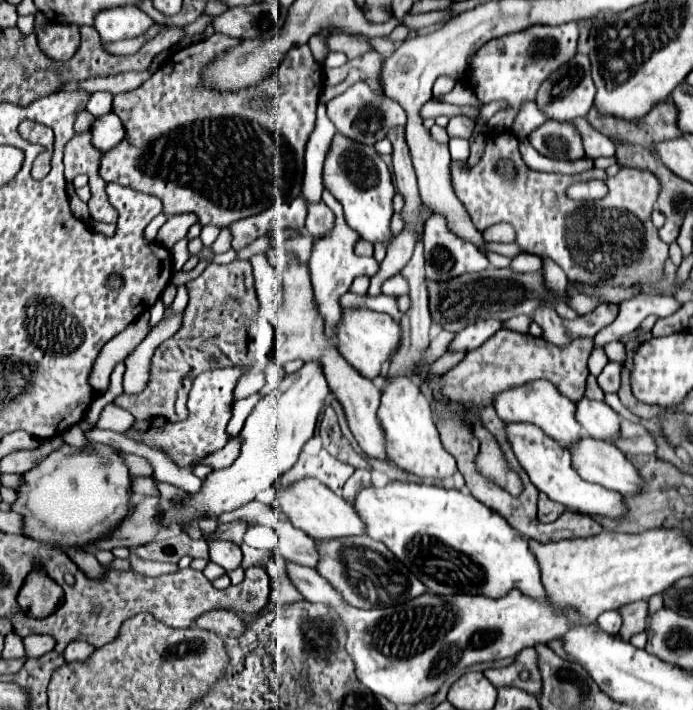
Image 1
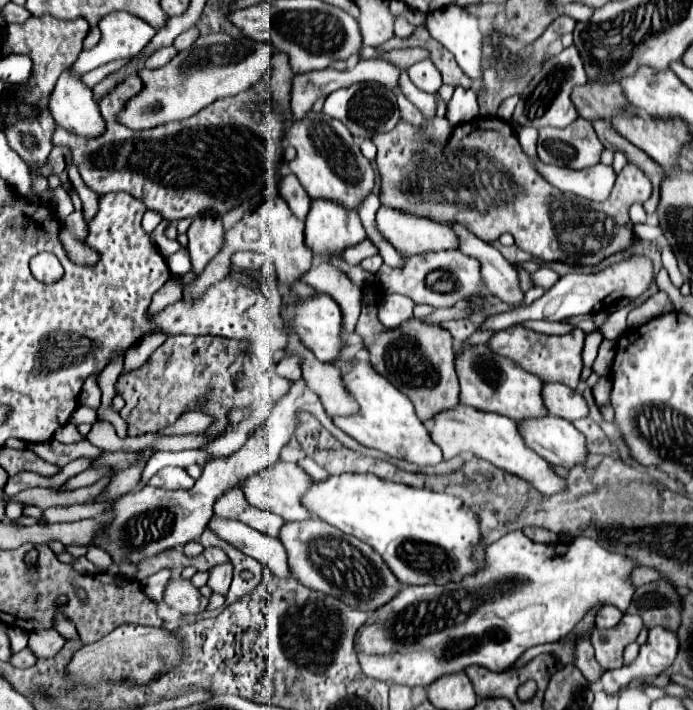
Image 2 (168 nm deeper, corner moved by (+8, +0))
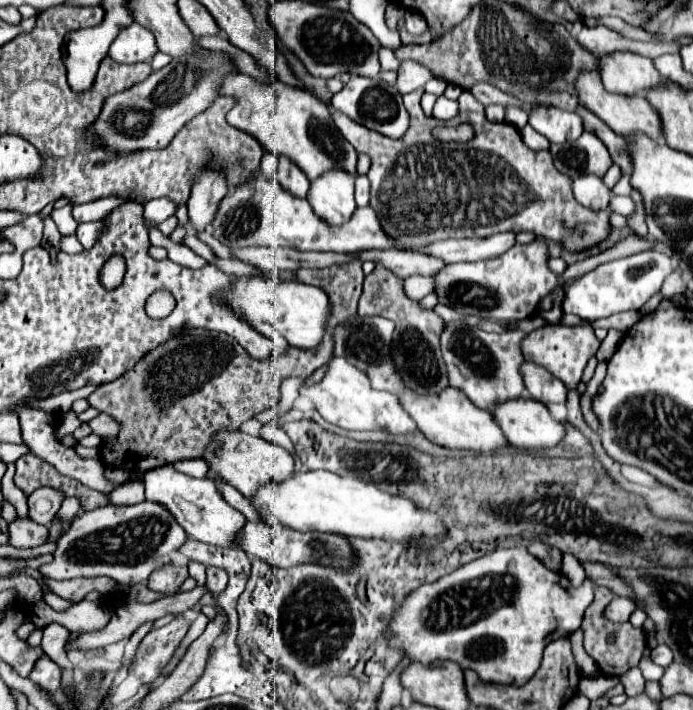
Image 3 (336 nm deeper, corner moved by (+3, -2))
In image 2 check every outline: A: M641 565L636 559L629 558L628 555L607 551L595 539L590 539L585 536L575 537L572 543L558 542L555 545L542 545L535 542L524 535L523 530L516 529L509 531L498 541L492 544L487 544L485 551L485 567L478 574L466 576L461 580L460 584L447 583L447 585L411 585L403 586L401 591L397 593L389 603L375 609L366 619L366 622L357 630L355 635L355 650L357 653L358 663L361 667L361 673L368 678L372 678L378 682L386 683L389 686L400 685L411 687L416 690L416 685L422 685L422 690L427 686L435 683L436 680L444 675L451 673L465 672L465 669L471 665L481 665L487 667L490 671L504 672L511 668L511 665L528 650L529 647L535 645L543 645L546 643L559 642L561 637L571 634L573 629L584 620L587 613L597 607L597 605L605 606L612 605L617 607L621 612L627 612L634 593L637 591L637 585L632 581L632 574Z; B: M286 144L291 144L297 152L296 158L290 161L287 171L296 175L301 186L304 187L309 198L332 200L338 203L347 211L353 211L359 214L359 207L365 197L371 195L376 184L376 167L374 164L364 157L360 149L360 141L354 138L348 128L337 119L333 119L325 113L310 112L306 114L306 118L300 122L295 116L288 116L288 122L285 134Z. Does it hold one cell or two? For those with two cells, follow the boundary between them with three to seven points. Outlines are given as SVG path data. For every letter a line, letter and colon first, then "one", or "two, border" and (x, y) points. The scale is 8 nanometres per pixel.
A: one
B: one

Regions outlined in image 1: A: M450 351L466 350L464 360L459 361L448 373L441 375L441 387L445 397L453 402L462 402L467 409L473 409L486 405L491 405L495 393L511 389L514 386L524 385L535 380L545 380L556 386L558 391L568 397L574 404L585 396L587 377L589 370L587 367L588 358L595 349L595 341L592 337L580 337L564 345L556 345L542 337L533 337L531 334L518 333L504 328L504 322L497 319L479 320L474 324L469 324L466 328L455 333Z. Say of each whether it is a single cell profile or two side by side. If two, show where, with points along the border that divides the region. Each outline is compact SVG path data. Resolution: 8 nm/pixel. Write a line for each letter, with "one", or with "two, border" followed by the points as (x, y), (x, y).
A: two, border (503, 328), (500, 328), (484, 342), (467, 352)

